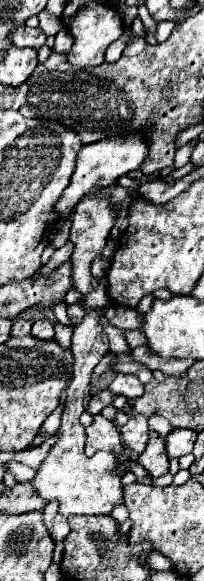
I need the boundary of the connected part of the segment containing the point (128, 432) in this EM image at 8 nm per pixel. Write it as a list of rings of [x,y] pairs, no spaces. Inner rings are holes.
[[[145,416],[129,418],[129,422],[121,428],[121,438],[129,450],[133,450],[135,454],[141,454],[147,446],[147,440],[149,440],[147,418]]]

